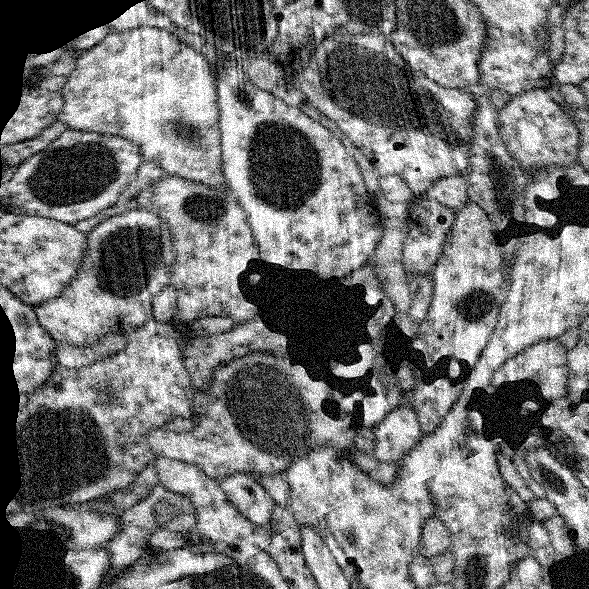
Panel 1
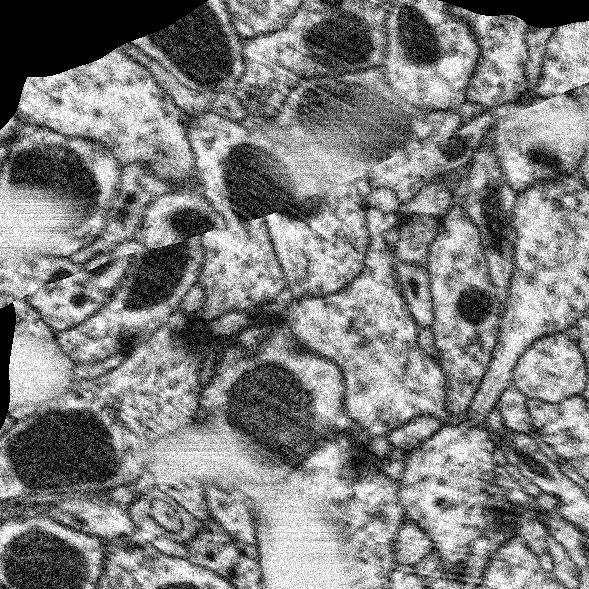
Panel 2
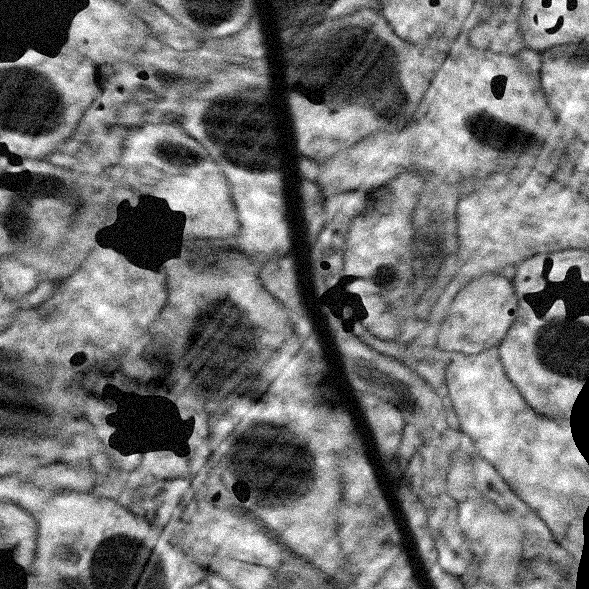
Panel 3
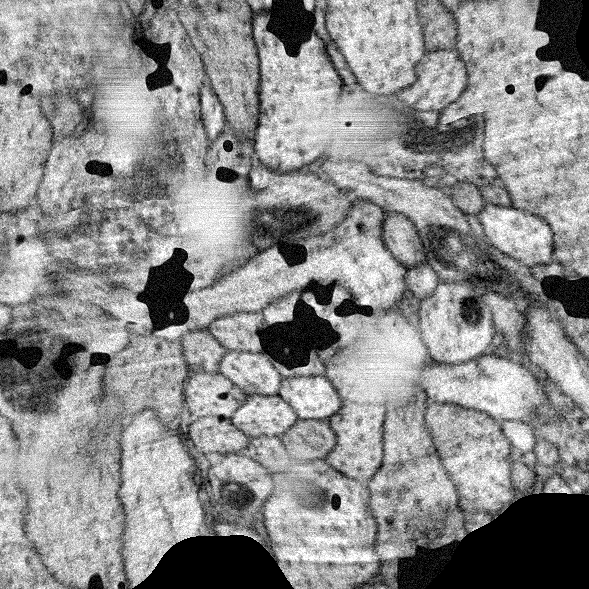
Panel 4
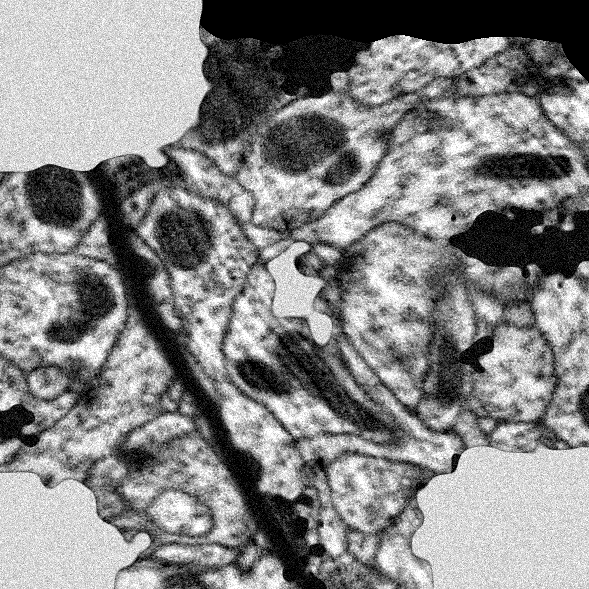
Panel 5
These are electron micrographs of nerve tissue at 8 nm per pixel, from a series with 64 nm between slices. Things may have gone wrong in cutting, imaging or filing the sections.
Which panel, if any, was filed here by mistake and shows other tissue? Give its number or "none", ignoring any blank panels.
4

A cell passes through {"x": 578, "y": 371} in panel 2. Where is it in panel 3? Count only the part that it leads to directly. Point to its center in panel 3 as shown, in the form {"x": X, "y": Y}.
{"x": 481, "y": 316}

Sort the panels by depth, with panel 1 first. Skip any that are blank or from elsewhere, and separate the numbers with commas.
1, 2, 3, 5

